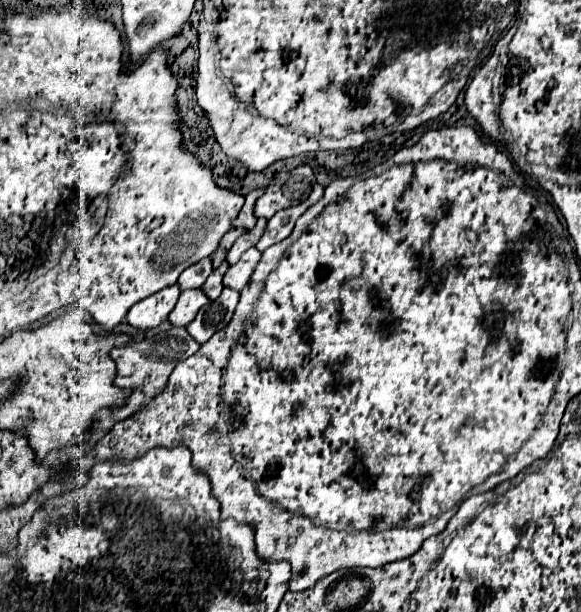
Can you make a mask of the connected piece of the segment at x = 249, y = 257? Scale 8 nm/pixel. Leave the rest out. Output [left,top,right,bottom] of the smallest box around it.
[224,247,262,291]

